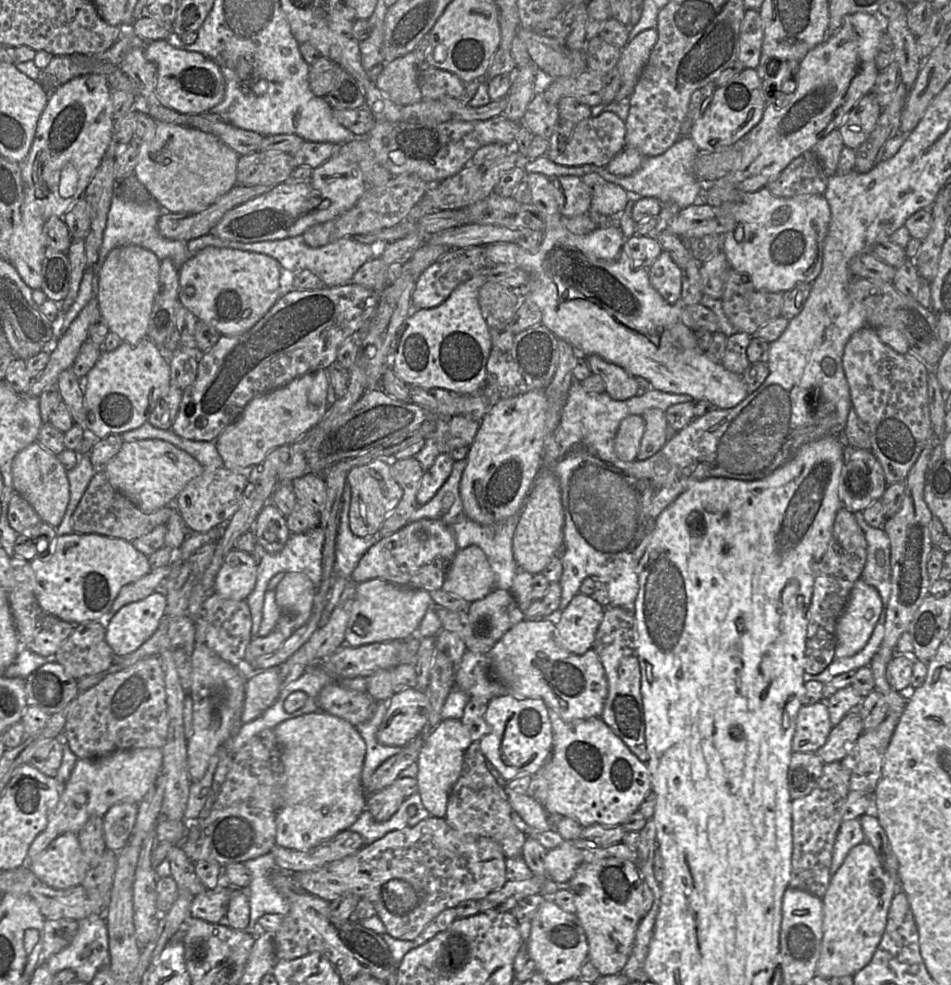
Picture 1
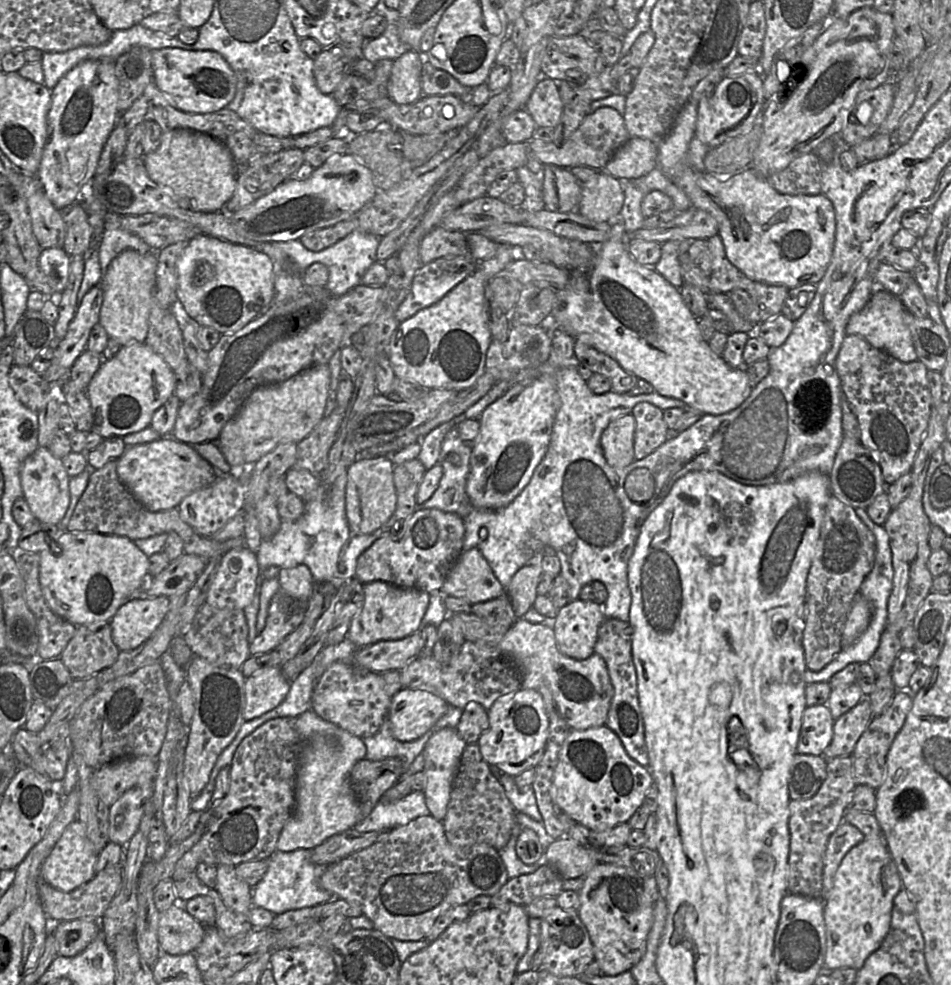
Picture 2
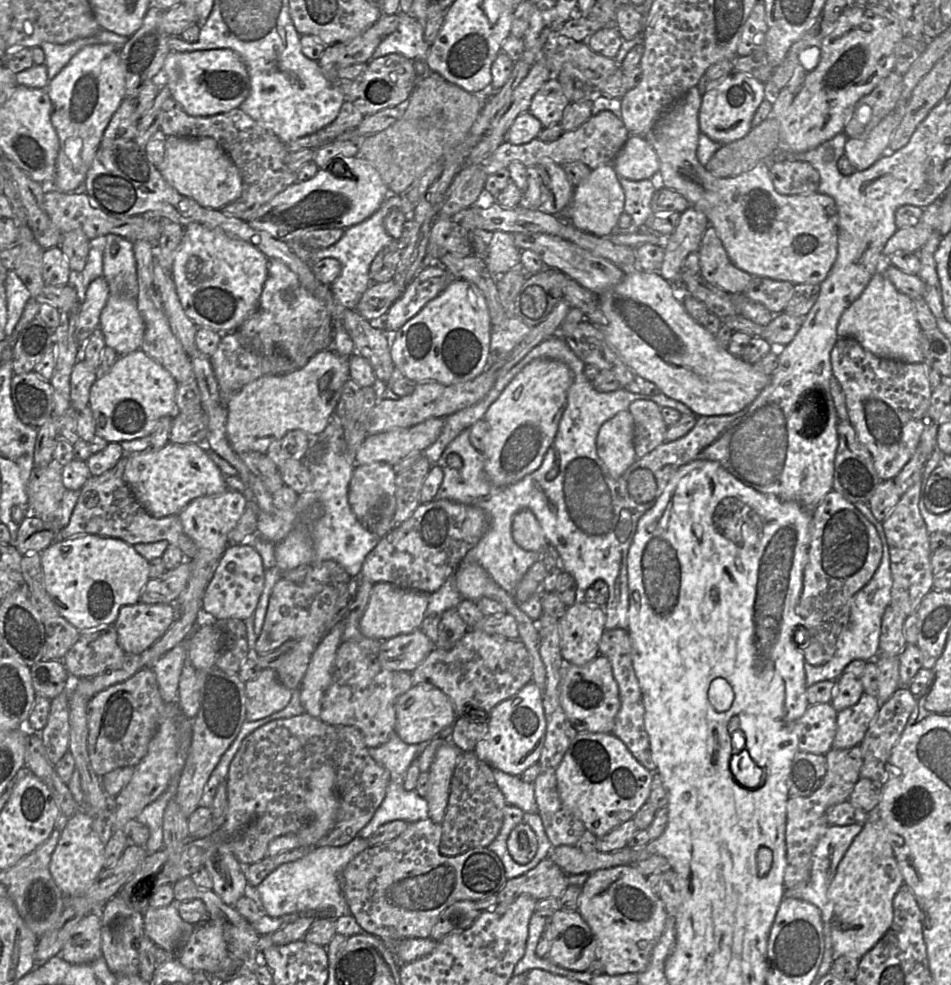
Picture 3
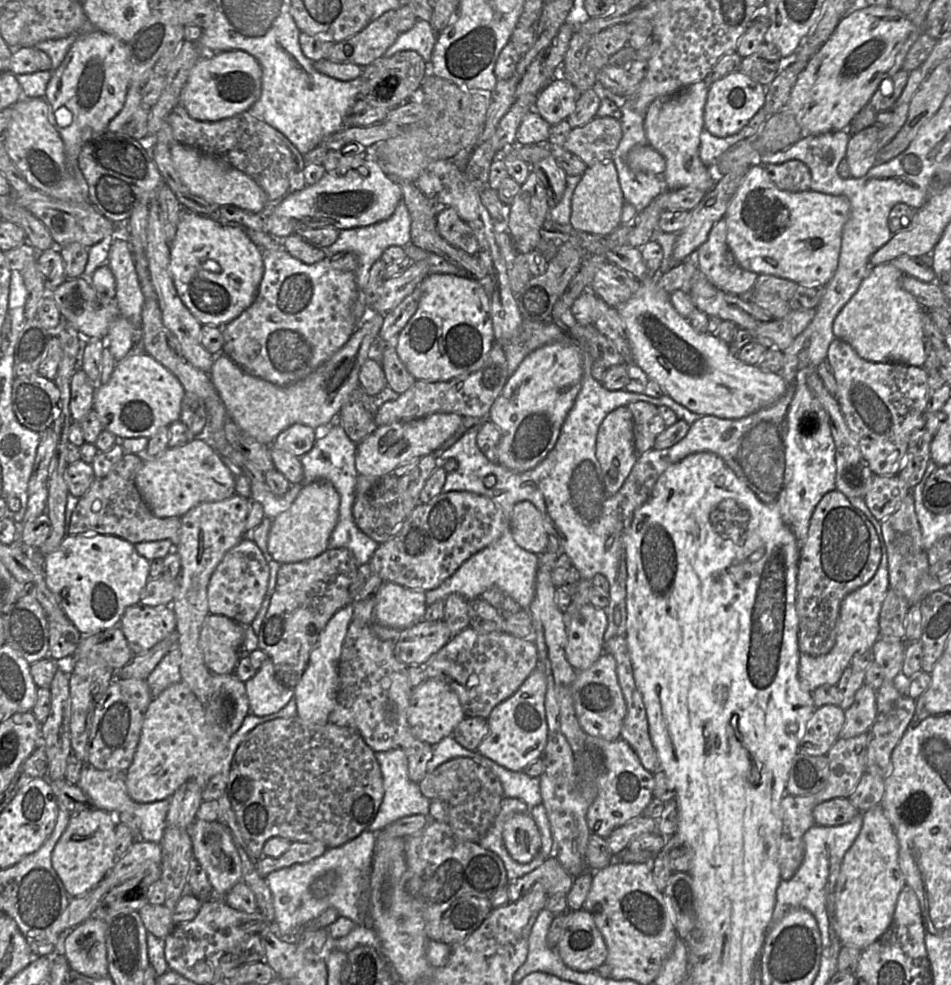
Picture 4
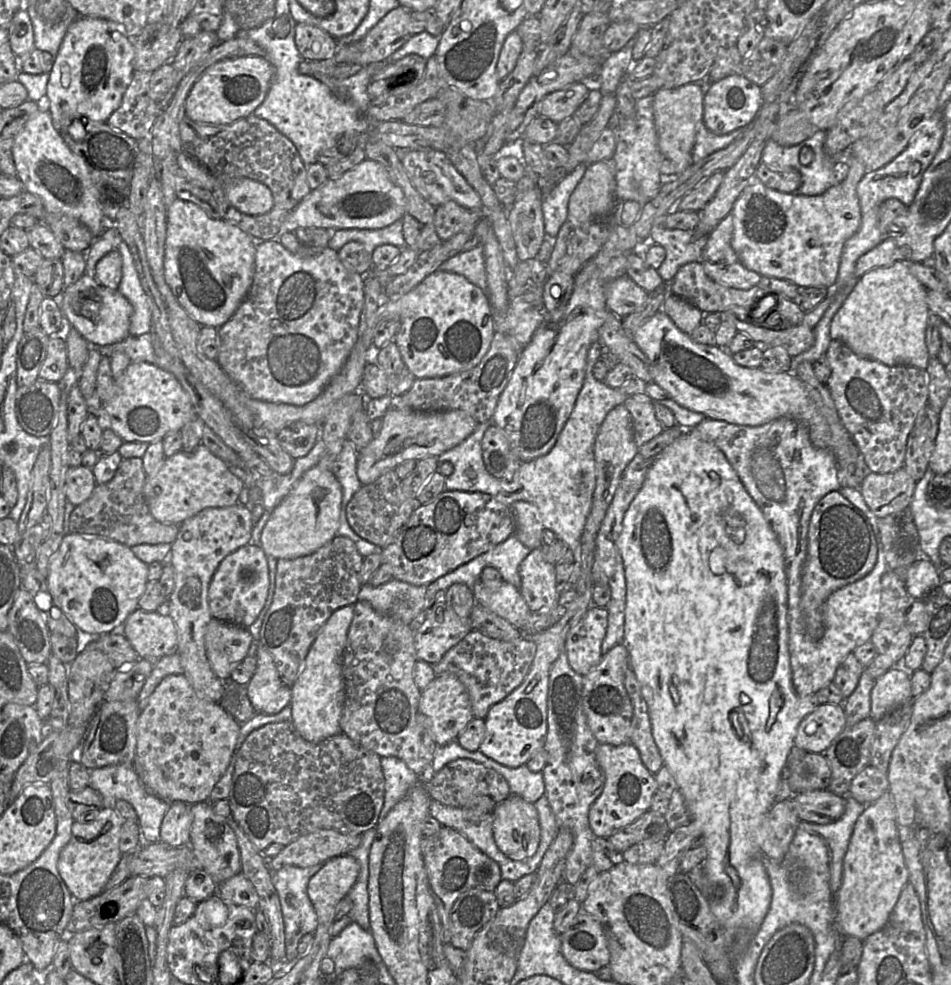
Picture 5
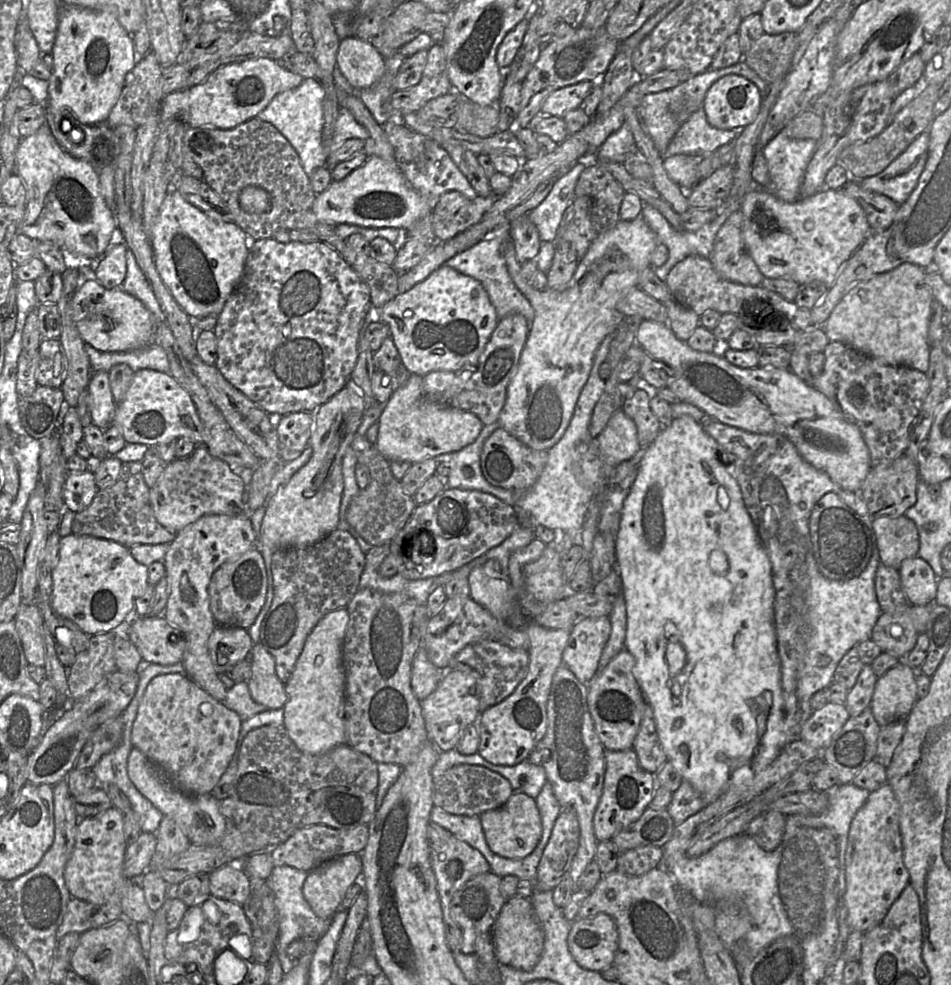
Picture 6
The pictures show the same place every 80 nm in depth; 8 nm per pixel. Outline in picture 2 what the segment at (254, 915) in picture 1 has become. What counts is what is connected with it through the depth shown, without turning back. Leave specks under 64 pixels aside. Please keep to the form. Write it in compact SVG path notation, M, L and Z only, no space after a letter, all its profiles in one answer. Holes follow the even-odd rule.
M297 849L292 852L275 850L268 858L268 869L263 878L252 888L253 906L263 908L277 916L287 911L298 910L303 907L313 907L335 899L332 893L324 890L319 885L319 877L325 868L316 865L312 861L311 856L312 849Z

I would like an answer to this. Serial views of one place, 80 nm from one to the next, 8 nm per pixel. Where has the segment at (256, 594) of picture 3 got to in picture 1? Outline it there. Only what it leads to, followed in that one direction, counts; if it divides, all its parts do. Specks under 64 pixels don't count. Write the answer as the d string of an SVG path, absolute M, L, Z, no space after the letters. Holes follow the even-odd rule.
M233 549L216 576L213 591L226 599L246 600L256 585L257 569L251 554Z

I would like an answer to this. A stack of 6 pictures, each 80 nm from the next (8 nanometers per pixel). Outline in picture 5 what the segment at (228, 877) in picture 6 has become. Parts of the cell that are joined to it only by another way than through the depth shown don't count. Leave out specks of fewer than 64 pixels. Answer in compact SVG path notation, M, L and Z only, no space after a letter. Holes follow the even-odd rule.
M241 872L217 884L216 894L225 901L252 910L257 909L259 902L253 885Z

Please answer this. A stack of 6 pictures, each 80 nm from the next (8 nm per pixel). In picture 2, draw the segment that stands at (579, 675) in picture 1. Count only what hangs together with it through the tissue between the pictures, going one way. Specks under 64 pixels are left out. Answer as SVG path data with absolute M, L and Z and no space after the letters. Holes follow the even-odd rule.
M524 618L516 620L500 641L499 648L520 669L521 688L537 690L540 685L549 688L560 715L571 729L605 725L614 690L606 663L596 652L585 660L567 657L558 648L553 628Z

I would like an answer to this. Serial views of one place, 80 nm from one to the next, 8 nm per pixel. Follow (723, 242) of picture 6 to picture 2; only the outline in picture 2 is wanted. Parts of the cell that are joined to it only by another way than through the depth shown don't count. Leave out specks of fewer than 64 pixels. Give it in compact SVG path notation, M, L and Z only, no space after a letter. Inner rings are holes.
M718 234L707 239L707 250L699 268L707 279L709 293L729 293L744 275L728 260Z

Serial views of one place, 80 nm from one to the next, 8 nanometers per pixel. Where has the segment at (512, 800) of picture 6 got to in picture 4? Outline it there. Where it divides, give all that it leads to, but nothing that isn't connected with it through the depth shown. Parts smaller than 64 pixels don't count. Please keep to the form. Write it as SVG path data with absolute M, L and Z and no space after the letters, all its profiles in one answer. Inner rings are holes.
M529 812L509 817L503 826L502 836L510 856L521 864L531 862L541 848L540 832Z

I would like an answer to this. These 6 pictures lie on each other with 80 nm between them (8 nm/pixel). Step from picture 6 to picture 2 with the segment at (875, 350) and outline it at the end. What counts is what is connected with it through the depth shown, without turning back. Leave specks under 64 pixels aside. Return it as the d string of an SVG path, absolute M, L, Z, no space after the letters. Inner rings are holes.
M878 287L867 304L852 314L846 324L846 335L859 335L871 346L886 352L901 362L918 360L911 333L903 321L903 309L906 309L899 297Z

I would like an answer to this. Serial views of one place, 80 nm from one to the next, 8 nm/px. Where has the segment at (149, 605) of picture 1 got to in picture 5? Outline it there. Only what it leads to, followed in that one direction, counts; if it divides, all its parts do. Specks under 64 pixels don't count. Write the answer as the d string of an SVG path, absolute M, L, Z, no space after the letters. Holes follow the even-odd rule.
M136 608L124 622L124 636L141 659L157 661L177 652L175 624L161 608L155 612Z

